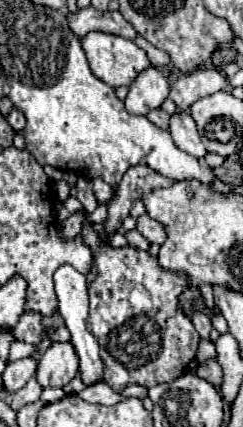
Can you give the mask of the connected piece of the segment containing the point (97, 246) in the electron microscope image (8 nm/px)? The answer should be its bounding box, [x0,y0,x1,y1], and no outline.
[81,223,199,391]

